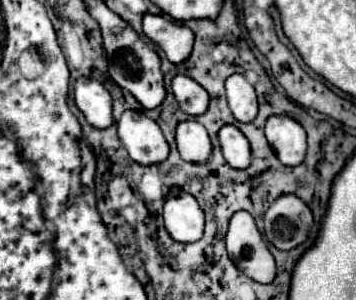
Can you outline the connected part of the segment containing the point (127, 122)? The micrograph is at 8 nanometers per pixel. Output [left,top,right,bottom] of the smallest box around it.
[117,110,169,164]

